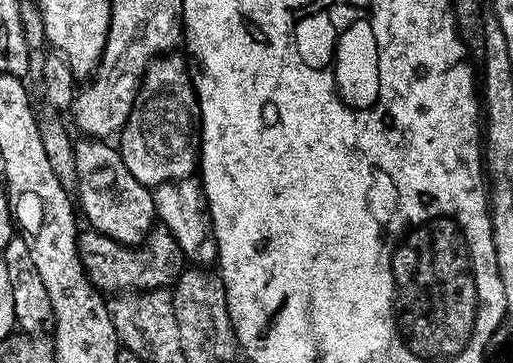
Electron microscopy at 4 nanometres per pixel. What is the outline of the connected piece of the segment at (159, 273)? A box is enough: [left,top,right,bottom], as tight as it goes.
[84,226,184,294]

